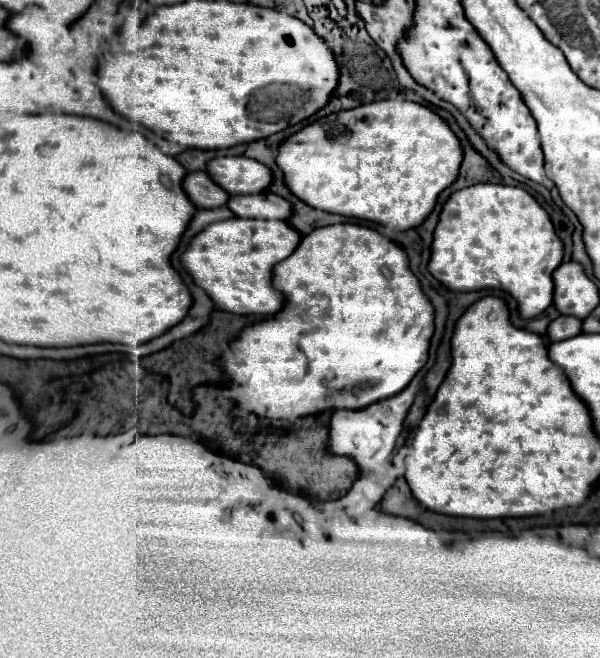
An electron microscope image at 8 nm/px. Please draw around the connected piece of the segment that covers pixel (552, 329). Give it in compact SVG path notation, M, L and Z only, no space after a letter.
M562 315L562 317L554 319L554 321L550 323L550 327L548 327L548 337L550 337L550 341L564 341L564 339L570 339L570 337L580 335L580 333L582 333L580 321L582 321L582 319L570 317L570 315L568 315L568 317Z

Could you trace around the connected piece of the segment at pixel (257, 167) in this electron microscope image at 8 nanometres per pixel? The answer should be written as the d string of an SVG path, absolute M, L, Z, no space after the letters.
M216 157L208 163L208 175L230 195L262 193L272 185L272 169L250 157Z

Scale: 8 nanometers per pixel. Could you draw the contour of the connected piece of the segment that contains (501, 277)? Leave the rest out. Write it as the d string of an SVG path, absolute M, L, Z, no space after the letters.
M480 183L456 191L440 213L440 223L434 231L432 259L428 263L430 273L452 291L480 291L502 289L510 293L520 307L520 315L530 319L538 317L552 305L554 281L552 273L562 263L564 243L556 235L550 215L538 205L538 201L520 187Z

